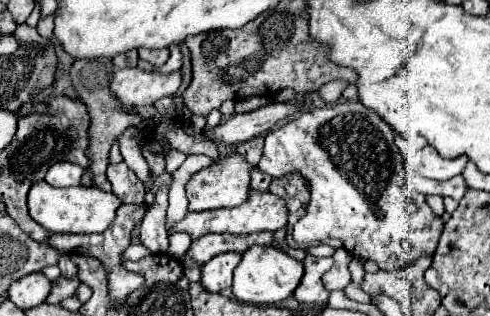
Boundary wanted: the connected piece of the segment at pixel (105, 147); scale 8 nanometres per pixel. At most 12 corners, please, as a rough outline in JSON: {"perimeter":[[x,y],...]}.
{"perimeter":[[76,59],[72,83],[90,111],[92,185],[110,191],[108,151],[140,115],[110,95],[111,59]]}

